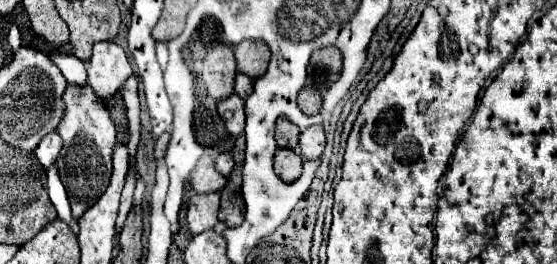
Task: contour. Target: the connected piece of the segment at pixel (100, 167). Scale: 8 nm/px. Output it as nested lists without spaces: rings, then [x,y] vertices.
[[[69,84],[63,92],[63,104],[65,104],[65,112],[57,126],[57,132],[63,138],[63,148],[57,158],[57,170],[71,202],[73,220],[79,220],[81,214],[89,210],[93,202],[97,202],[109,186],[111,152],[117,138],[115,138],[115,126],[109,118],[109,112],[99,102],[91,86]]]

